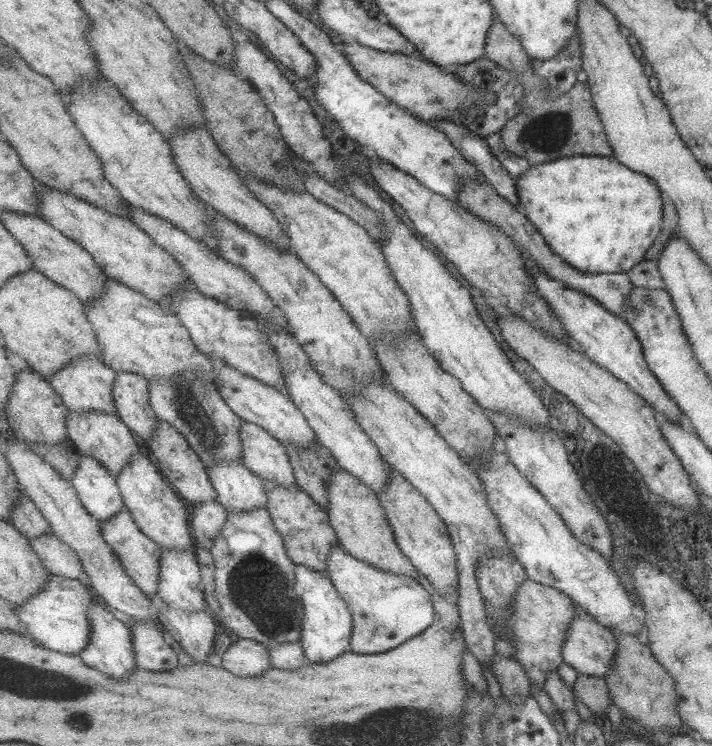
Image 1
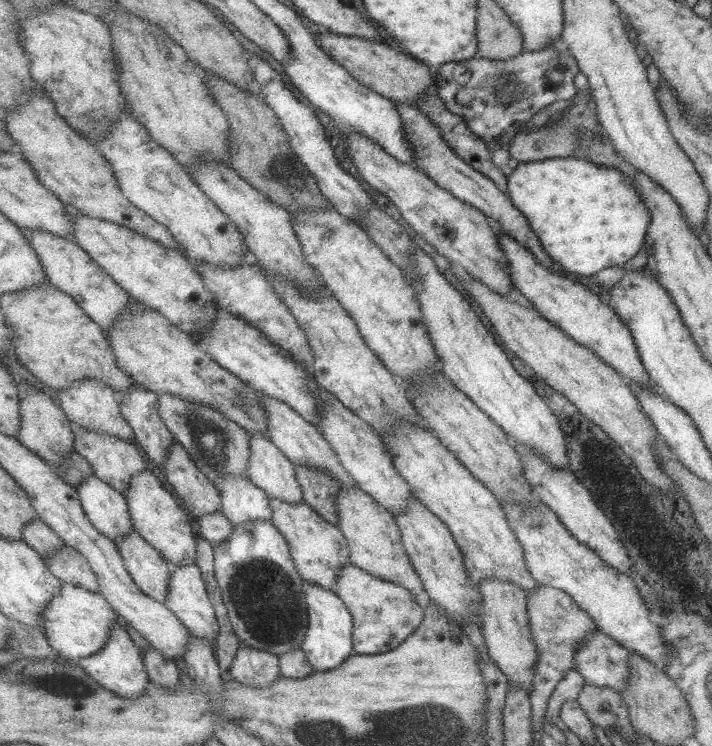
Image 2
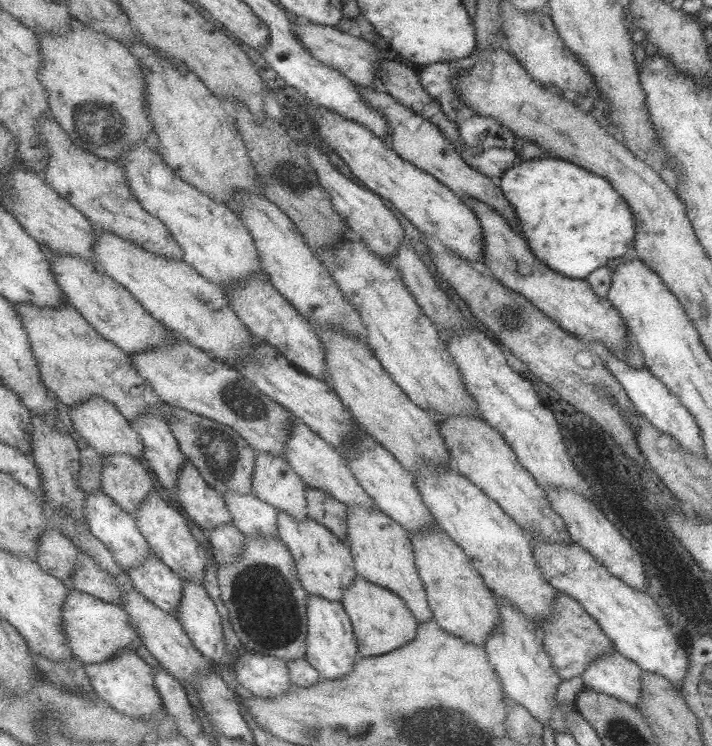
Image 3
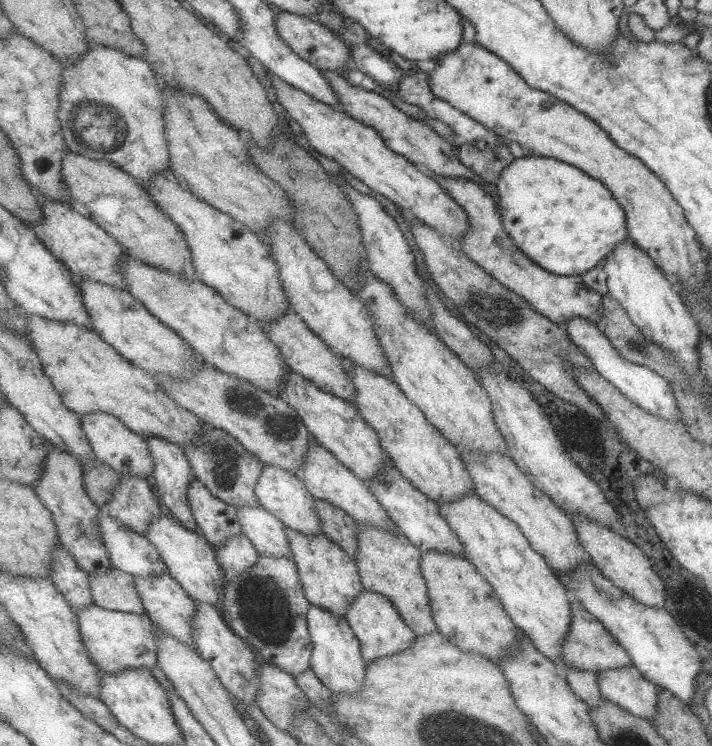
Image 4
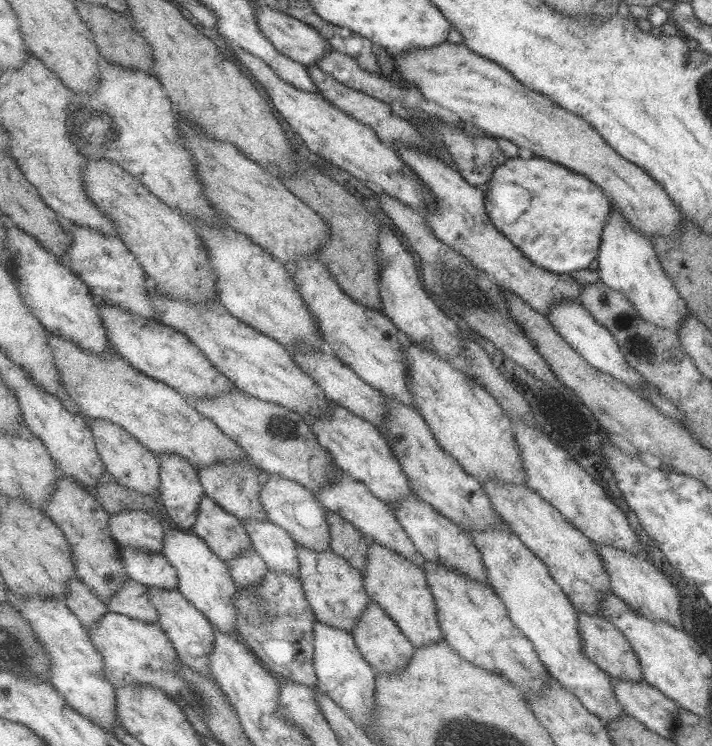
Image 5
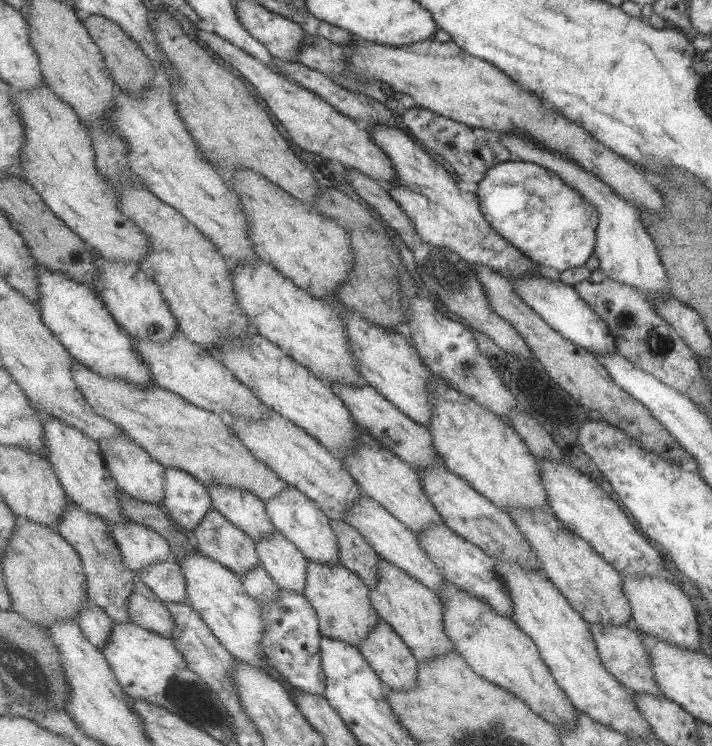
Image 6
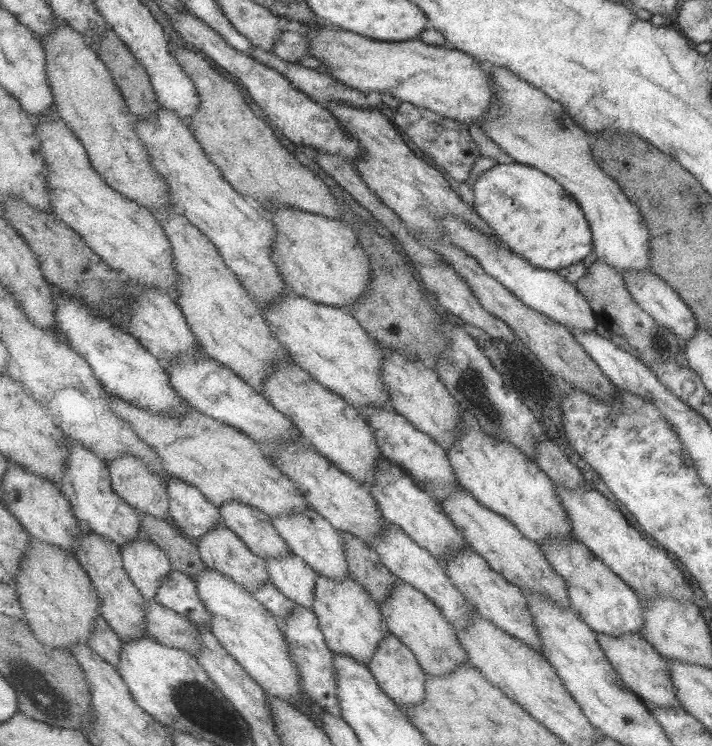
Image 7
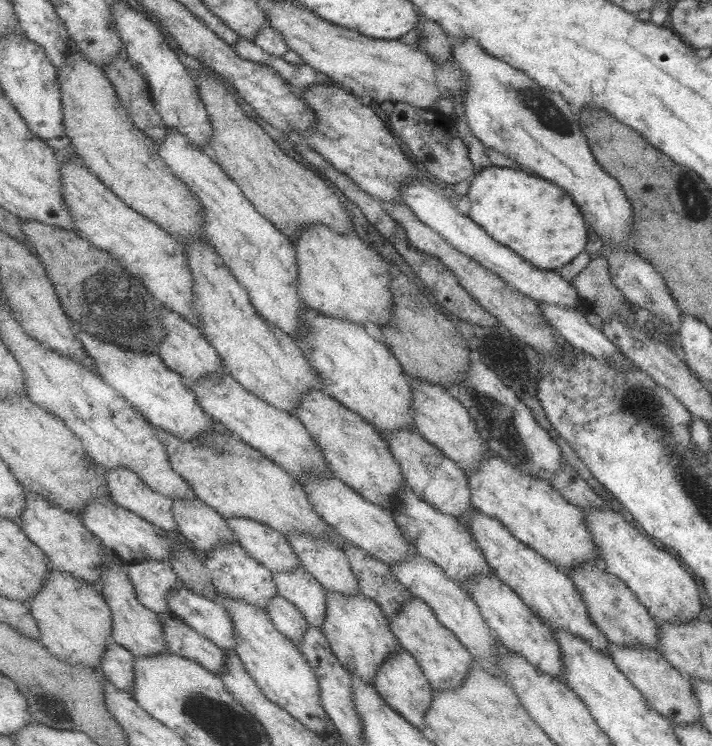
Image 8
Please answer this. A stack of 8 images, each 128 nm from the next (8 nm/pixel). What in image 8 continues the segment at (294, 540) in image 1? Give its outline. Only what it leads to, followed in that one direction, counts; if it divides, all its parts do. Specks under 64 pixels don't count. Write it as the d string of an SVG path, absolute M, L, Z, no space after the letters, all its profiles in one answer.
M327 591L327 604L327 620L322 629L328 636L334 653L351 675L359 675L366 681L375 683L379 668L402 646L386 613L377 601L362 592L359 595L344 595Z

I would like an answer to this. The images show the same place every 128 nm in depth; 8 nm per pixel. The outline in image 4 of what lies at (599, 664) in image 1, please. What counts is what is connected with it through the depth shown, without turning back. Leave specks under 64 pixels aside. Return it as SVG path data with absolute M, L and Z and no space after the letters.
M632 664L626 668L600 671L596 676L599 690L605 699L619 705L633 716L651 722L657 709L659 690L655 684L641 677Z

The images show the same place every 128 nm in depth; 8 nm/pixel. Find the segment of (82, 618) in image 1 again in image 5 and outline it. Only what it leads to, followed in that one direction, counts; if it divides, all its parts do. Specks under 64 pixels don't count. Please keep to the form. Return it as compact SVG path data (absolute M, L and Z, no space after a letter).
M109 611L105 616L101 617L101 623L95 625L95 629L91 629L91 638L94 640L96 648L106 660L106 676L110 679L115 688L120 689L133 685L155 685L163 689L173 700L179 697L179 705L188 704L197 714L203 716L203 698L199 696L199 692L194 692L191 684L187 680L183 680L183 676L179 674L179 658L175 645L170 636L162 629L161 623L149 623L139 619L131 618L129 615L122 615L118 612Z

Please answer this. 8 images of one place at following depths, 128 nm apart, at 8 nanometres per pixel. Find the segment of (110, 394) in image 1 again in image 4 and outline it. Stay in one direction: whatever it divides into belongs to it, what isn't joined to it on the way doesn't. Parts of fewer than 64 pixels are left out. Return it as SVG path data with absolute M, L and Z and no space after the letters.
M93 412L82 418L83 431L86 433L97 459L111 465L117 472L131 473L146 477L155 472L155 460L150 452L148 440L129 430L119 418L107 412Z

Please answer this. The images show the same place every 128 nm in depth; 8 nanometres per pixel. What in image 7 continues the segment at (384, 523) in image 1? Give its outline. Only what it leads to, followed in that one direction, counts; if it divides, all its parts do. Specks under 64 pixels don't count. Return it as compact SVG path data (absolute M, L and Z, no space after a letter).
M397 579L389 599L380 603L390 632L397 635L418 657L428 676L450 675L459 664L468 662L466 650L458 640L454 627L442 615L441 609L415 586Z

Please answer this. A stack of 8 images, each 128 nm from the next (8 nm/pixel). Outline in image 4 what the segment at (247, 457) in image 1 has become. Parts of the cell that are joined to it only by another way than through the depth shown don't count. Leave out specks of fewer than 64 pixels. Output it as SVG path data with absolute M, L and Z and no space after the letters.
M265 464L262 478L259 479L257 493L261 505L279 520L283 521L286 527L305 535L321 535L323 533L322 522L315 508L315 496L303 480L295 473L283 467Z

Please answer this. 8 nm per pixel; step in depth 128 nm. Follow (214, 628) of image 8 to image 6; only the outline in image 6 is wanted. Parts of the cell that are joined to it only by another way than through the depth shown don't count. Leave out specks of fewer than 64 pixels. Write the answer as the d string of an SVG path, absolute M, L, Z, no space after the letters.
M175 560L145 567L136 573L136 578L145 582L163 602L190 603L186 574Z

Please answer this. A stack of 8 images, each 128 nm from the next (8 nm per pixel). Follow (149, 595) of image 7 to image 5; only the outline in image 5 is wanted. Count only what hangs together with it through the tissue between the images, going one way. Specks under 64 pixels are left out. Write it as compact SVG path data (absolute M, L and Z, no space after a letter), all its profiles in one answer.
M125 510L112 516L110 527L122 549L133 547L147 552L163 552L166 528L162 520L150 512Z

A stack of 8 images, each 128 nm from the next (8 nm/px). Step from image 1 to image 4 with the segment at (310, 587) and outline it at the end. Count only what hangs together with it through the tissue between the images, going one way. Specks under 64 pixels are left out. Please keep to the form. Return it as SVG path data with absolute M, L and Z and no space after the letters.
M312 605L308 616L311 638L314 644L311 669L325 686L337 693L357 693L367 684L368 662L362 655L362 644L347 617L326 608Z

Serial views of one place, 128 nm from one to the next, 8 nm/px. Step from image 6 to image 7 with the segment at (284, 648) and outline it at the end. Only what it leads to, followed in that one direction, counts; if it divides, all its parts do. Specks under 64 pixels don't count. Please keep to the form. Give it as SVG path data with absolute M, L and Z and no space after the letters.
M295 605L293 613L282 623L290 646L290 658L295 660L300 676L303 676L303 690L316 705L320 705L331 714L343 717L343 706L339 702L338 676L335 673L335 653L327 644L317 613L310 608Z

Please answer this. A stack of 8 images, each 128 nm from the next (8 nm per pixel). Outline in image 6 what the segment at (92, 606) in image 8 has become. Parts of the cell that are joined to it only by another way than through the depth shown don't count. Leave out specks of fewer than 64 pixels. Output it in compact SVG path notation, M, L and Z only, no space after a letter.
M18 517L18 526L15 529L15 535L11 537L11 546L7 547L1 569L14 600L13 611L45 628L51 627L53 623L59 623L61 619L78 619L79 611L83 611L83 603L87 603L87 599L90 598L82 556L74 545L67 542L66 537L59 531L51 529L49 525Z

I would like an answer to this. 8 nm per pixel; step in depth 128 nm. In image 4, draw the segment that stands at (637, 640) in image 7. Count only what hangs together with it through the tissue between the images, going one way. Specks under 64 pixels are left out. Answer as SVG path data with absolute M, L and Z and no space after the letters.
M575 600L571 601L570 610L569 631L561 643L561 656L563 656L563 662L567 664L567 667L579 671L592 671L597 674L600 671L631 666L632 663L627 652L621 648L621 644L617 644L617 640L603 628L598 619Z

